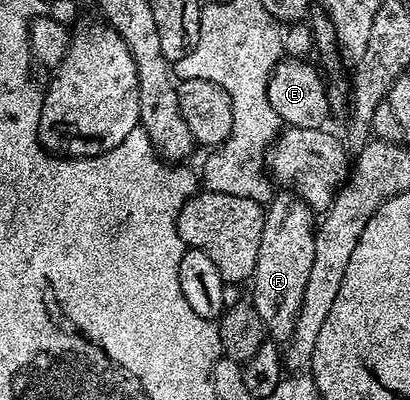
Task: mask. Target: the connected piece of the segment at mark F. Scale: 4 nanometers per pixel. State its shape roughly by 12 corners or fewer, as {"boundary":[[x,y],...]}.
{"boundary":[[285,189],[265,207],[251,304],[266,336],[295,333],[315,213]]}

